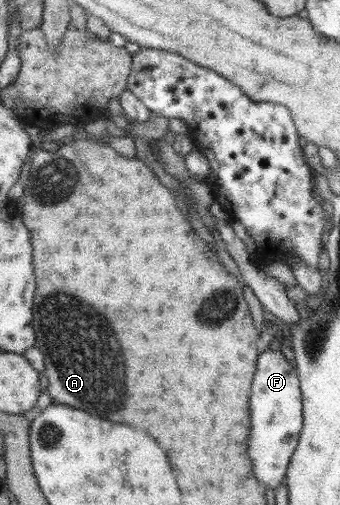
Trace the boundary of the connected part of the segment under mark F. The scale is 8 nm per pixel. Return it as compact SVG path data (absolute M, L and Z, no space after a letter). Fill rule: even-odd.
M267 349L260 353L249 397L252 431L248 439L248 457L258 481L278 489L285 481L290 458L296 449L303 426L303 405L297 369L282 352Z

